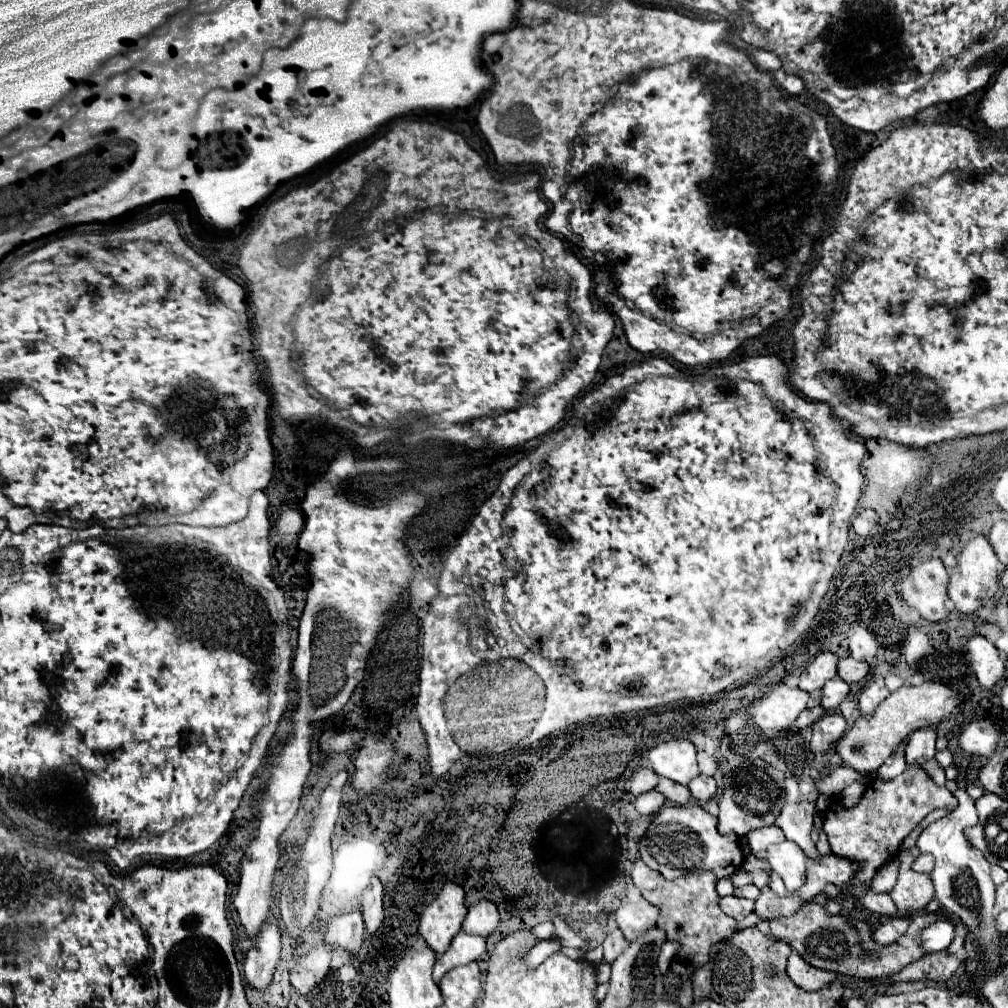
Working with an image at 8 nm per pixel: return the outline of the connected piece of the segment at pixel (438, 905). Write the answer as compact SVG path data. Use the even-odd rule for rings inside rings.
M446 882L436 898L424 908L418 932L436 954L442 954L462 928L466 912L464 888L460 884Z

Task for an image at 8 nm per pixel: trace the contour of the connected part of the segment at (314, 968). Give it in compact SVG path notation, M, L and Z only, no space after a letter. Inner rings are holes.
M322 944L308 954L300 956L290 972L290 982L300 994L308 994L312 988L316 988L324 976L330 970L330 958L332 948L328 944Z

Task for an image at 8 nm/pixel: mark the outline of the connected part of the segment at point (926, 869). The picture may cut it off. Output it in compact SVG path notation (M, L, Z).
M921 854L912 864L912 870L919 873L930 873L934 867L934 858L930 854Z

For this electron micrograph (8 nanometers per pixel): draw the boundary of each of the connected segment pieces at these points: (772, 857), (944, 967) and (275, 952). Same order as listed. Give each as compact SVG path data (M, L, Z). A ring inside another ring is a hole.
M784 840L766 850L766 862L784 880L786 890L794 892L806 882L806 856L794 842Z
M936 952L926 954L918 962L912 962L910 966L902 968L896 976L892 976L894 982L908 982L908 980L934 980L934 982L946 982L954 976L954 972L962 966L962 960L948 952Z
M268 918L258 932L256 946L252 946L244 958L244 976L256 988L266 988L272 980L274 968L280 960L280 926Z

